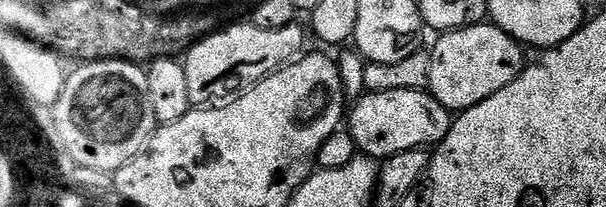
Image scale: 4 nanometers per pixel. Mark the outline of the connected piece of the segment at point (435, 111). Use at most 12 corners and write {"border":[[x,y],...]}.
{"border":[[425,90],[362,95],[347,112],[378,162],[436,146],[454,117]]}

